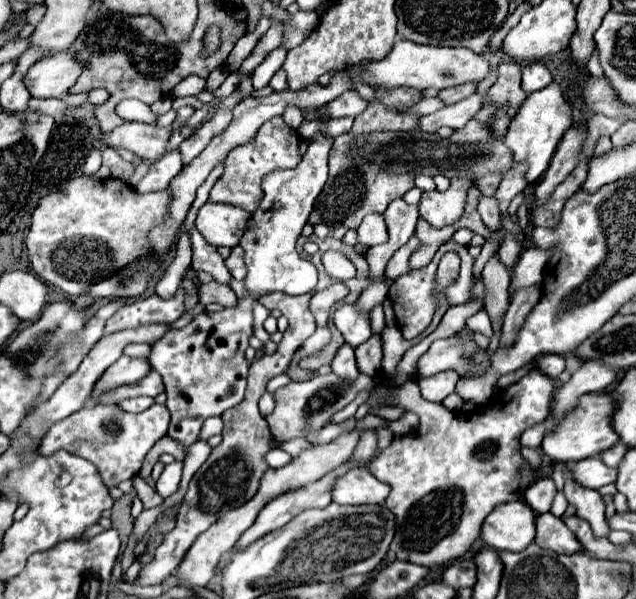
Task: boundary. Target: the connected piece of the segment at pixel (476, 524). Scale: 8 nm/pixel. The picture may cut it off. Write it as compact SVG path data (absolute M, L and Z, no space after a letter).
M533 368L519 382L507 386L505 390L495 392L487 404L477 408L475 412L463 412L457 416L455 412L443 408L441 404L429 402L421 396L419 386L413 378L409 378L403 386L395 390L395 404L403 406L409 412L415 412L421 420L419 428L405 438L395 438L387 450L383 450L375 462L371 462L369 472L383 484L391 488L385 498L385 506L395 514L395 538L391 542L391 550L397 554L397 560L423 564L423 566L445 566L451 560L461 558L473 540L479 536L481 522L491 510L491 506L513 500L517 492L523 492L535 478L535 474L523 474L525 458L521 456L519 436L543 422L551 414L551 398L555 392L553 380Z

